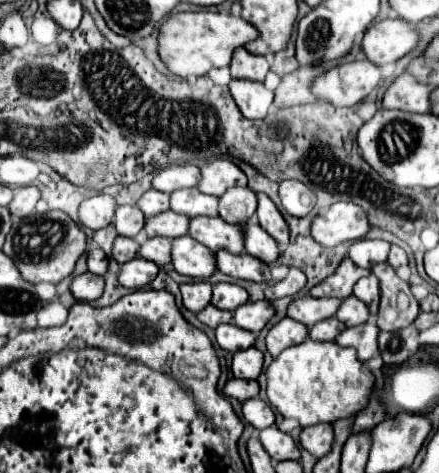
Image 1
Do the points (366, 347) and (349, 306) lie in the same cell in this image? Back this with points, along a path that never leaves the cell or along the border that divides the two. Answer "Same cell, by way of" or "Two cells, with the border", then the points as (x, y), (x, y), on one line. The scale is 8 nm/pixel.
Two cells, with the border (346, 327), (364, 324), (365, 322), (367, 322), (367, 320), (370, 320), (370, 317)

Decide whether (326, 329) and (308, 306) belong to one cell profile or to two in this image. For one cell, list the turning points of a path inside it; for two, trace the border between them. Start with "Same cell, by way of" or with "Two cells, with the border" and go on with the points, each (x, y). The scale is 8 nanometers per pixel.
Two cells, with the border (308, 329), (311, 328), (312, 325), (317, 324), (317, 322), (320, 322), (321, 320), (326, 320), (328, 317), (334, 317)

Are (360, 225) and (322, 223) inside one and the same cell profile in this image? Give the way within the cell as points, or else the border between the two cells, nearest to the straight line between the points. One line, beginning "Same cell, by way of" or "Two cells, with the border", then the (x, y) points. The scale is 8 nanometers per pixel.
Same cell, by way of (340, 223)

